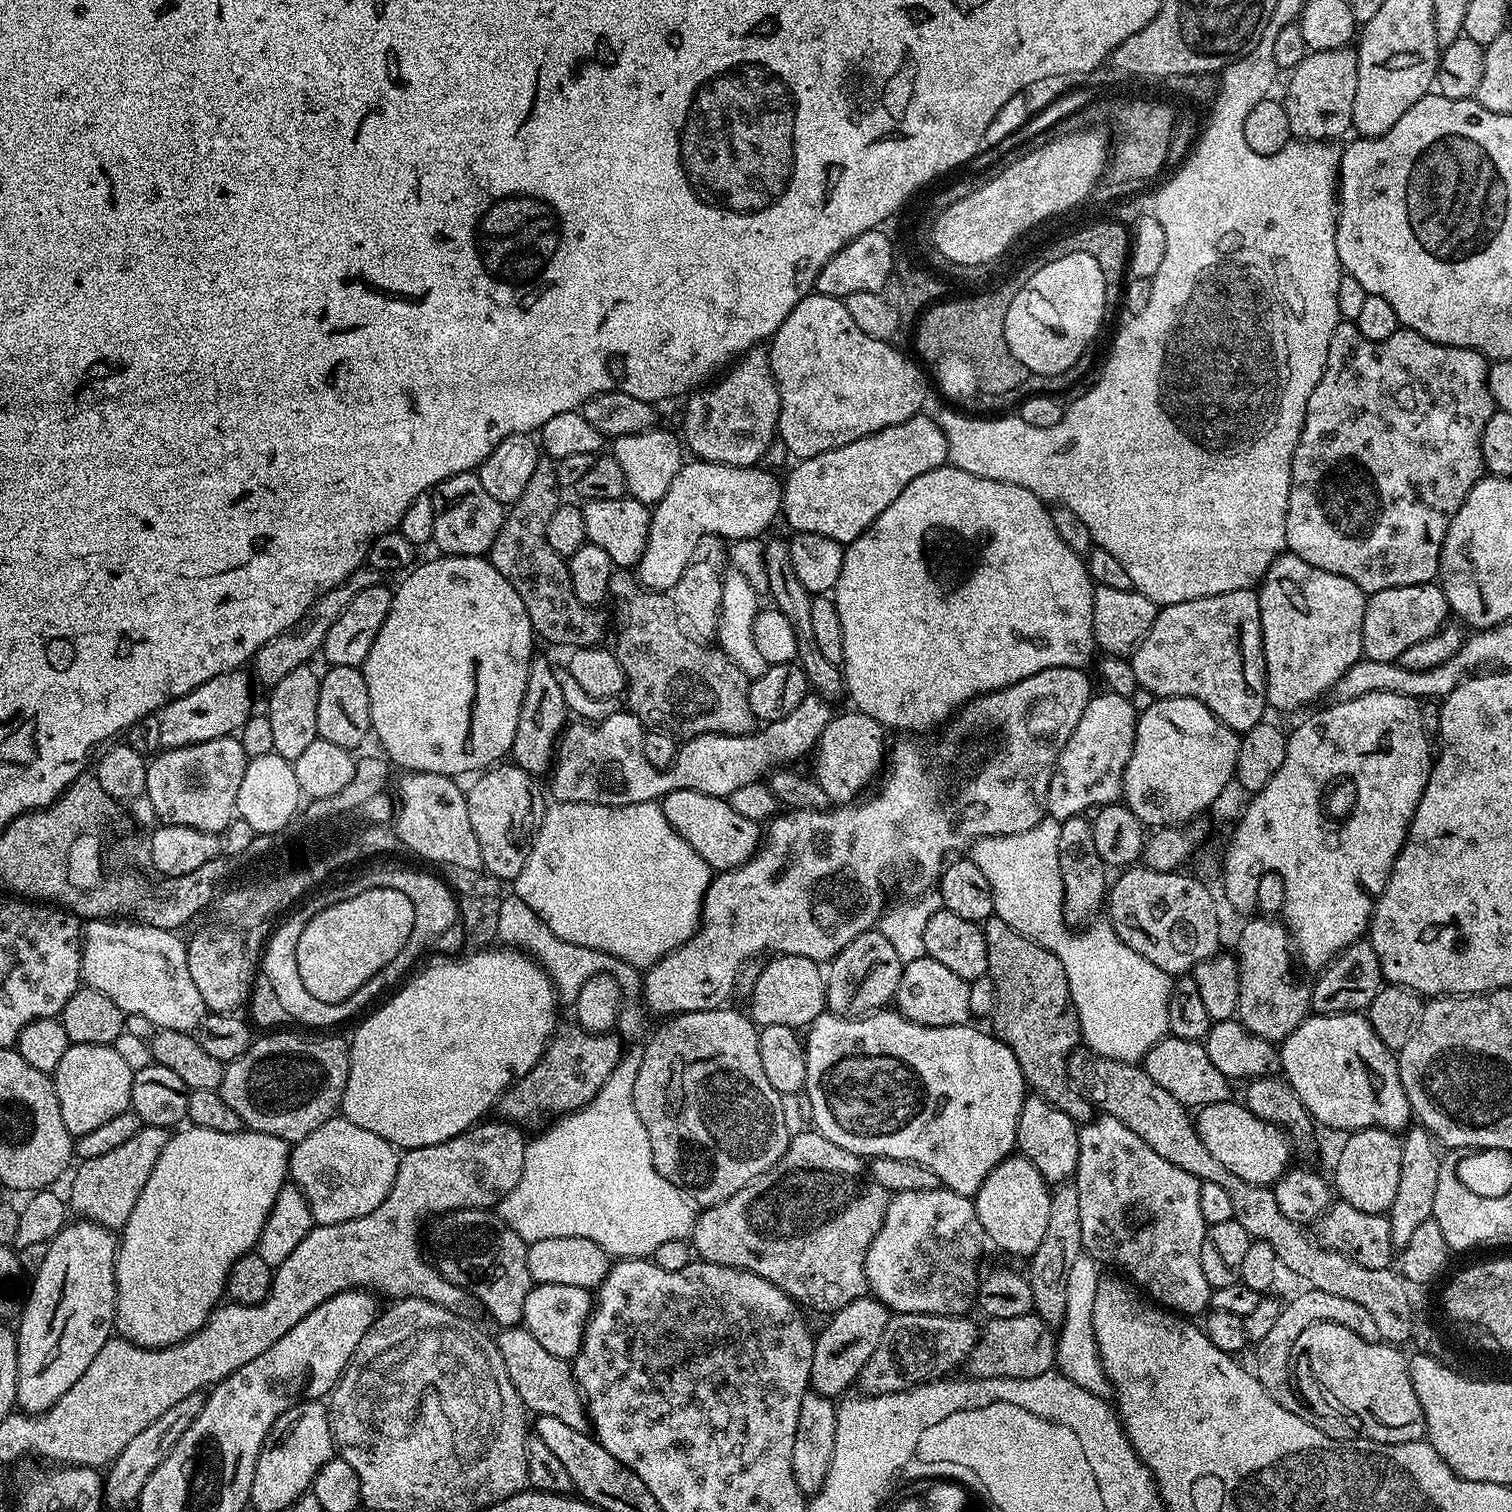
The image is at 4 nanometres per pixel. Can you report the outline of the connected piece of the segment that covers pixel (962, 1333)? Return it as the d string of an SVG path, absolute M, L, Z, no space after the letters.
M898 1312L889 1315L886 1330L882 1330L882 1338L878 1338L878 1346L866 1366L862 1366L858 1388L861 1393L869 1396L881 1396L891 1392L904 1392L907 1388L914 1388L931 1381L933 1378L947 1377L956 1367L967 1361L970 1350L980 1337L978 1324L972 1321L971 1315L963 1316L935 1316L934 1314L918 1314L917 1312Z

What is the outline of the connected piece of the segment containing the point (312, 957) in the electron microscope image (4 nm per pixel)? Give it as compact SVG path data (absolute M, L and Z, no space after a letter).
M371 888L365 893L358 893L354 898L330 905L320 913L314 914L310 922L306 922L306 928L298 938L299 972L303 973L303 982L316 996L323 997L323 1000L339 999L348 1002L352 994L367 980L378 976L400 953L415 928L414 902L410 902L410 898L406 898L399 890Z

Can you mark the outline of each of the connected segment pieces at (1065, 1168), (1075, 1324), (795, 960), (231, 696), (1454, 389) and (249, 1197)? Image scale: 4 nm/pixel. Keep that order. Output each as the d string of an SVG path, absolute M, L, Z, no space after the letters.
M1032 1094L1025 1099L1022 1114L1018 1118L1016 1148L1019 1155L1025 1156L1049 1185L1063 1184L1075 1177L1079 1145L1080 1134L1076 1121L1062 1114L1062 1110L1058 1110L1041 1096Z
M1087 1254L1076 1256L1069 1263L1066 1274L1066 1314L1064 1321L1058 1325L1054 1368L1060 1375L1070 1378L1074 1386L1082 1386L1082 1390L1090 1390L1090 1394L1108 1398L1113 1395L1114 1389L1102 1366L1098 1342L1094 1338L1094 1297L1098 1294L1102 1279L1100 1271L1102 1268L1098 1261Z
M773 955L767 965L761 967L759 974L752 981L752 1009L750 1015L760 1028L766 1026L790 1026L797 1030L807 1029L825 1015L828 999L826 998L826 972L817 961L801 956Z
M247 671L223 672L210 678L210 682L202 682L202 686L164 705L158 713L162 733L161 749L210 742L214 738L239 733L242 725L254 715L252 684L253 677Z
M1355 323L1337 324L1330 338L1330 350L1326 354L1326 370L1322 370L1322 378L1318 386L1314 386L1314 394L1310 394L1302 434L1292 459L1292 485L1286 510L1287 551L1302 558L1302 562L1310 562L1310 566L1318 566L1318 570L1350 578L1350 582L1354 582L1354 586L1358 586L1365 594L1394 586L1433 583L1440 574L1440 555L1450 522L1454 514L1458 514L1462 502L1466 502L1466 494L1470 494L1470 490L1486 472L1482 458L1482 430L1486 430L1486 422L1490 422L1493 412L1497 411L1496 404L1490 398L1488 366L1489 361L1480 352L1427 340L1409 328L1400 327L1382 342L1370 342L1360 338Z
M195 1126L181 1127L169 1135L162 1154L158 1154L158 1162L154 1162L154 1170L150 1170L150 1178L146 1178L146 1186L142 1186L142 1194L138 1194L138 1202L134 1202L134 1210L130 1210L130 1218L118 1236L116 1250L116 1323L115 1331L121 1337L134 1342L143 1348L169 1348L171 1344L190 1338L199 1328L208 1322L213 1310L221 1303L226 1292L228 1275L238 1262L240 1256L255 1249L260 1240L262 1226L274 1206L274 1198L278 1198L278 1190L289 1179L288 1158L289 1141L278 1138L274 1134L262 1134L251 1130L241 1130L232 1134L224 1134L222 1130L206 1130Z

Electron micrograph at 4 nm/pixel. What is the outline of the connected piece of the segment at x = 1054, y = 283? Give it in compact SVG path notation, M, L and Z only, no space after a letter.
M1068 256L1057 258L1056 264L1042 266L1039 274L1034 274L1031 282L1026 282L1022 290L1018 290L1016 304L1011 304L1008 312L1008 341L1016 348L1016 357L1024 360L1024 364L1032 364L1038 372L1056 372L1070 370L1080 359L1086 356L1092 339L1100 332L1100 323L1104 320L1104 308L1108 304L1104 296L1104 283L1100 280L1100 268L1088 260L1088 256Z

